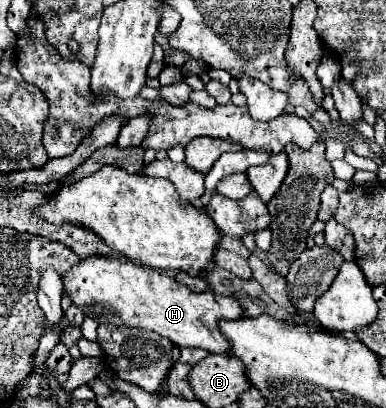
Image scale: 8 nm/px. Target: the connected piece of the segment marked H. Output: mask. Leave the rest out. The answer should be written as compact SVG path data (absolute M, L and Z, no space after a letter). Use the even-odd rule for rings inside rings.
M90 257L82 259L76 267L62 277L64 293L94 321L104 325L124 325L156 331L168 337L178 347L200 347L208 353L230 355L226 337L220 331L220 321L244 319L244 309L234 297L224 297L214 291L194 293L174 277L136 265L130 259Z

